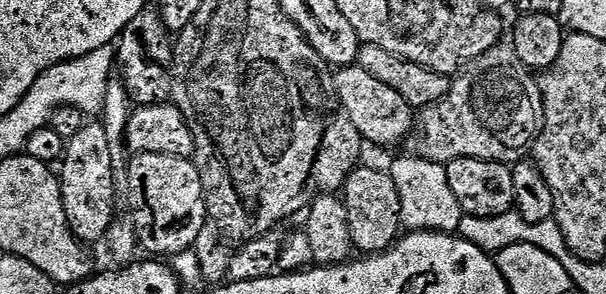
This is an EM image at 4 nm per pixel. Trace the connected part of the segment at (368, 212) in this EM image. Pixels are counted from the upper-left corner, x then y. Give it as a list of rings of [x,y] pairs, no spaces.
[[[358,167],[346,179],[342,200],[346,207],[346,219],[350,227],[353,250],[364,255],[382,253],[396,244],[402,233],[398,189],[394,187],[391,172]]]

